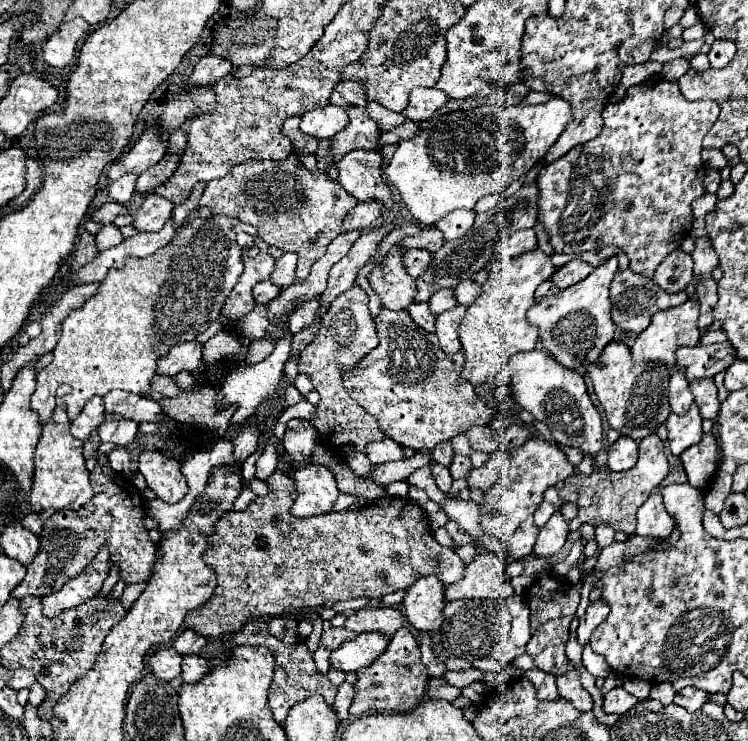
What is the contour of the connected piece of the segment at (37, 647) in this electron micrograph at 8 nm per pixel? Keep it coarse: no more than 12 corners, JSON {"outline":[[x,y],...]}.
{"outline":[[39,596],[21,598],[23,624],[1,664],[33,670],[57,700],[91,670],[127,614],[121,598],[95,596],[53,618]]}

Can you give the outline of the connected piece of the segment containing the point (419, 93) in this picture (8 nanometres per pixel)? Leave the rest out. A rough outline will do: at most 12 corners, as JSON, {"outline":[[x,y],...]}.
{"outline":[[415,88],[403,114],[429,120],[447,100],[439,88]]}

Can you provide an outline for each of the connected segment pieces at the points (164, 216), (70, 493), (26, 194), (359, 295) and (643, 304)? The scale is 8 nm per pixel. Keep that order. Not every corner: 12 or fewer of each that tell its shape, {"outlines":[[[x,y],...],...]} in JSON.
{"outlines":[[[149,194],[135,212],[139,232],[159,232],[175,204]],[[57,406],[35,448],[29,504],[79,510],[93,496],[83,442]],[[33,158],[27,160],[27,180],[11,210],[23,206],[41,188],[41,168]],[[343,292],[299,356],[321,394],[311,420],[329,446],[365,450],[377,420],[341,372],[377,346],[367,294]],[[617,270],[611,316],[621,332],[643,332],[651,316],[683,304],[651,278]]]}

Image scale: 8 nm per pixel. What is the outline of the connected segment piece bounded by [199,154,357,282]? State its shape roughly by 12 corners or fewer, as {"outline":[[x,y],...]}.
{"outline":[[295,154],[249,160],[199,200],[299,256],[303,282],[357,204]]}

